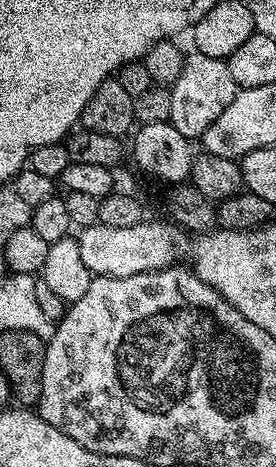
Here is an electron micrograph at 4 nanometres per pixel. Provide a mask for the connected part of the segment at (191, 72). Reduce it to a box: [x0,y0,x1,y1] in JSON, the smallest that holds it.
[170,53,238,140]

